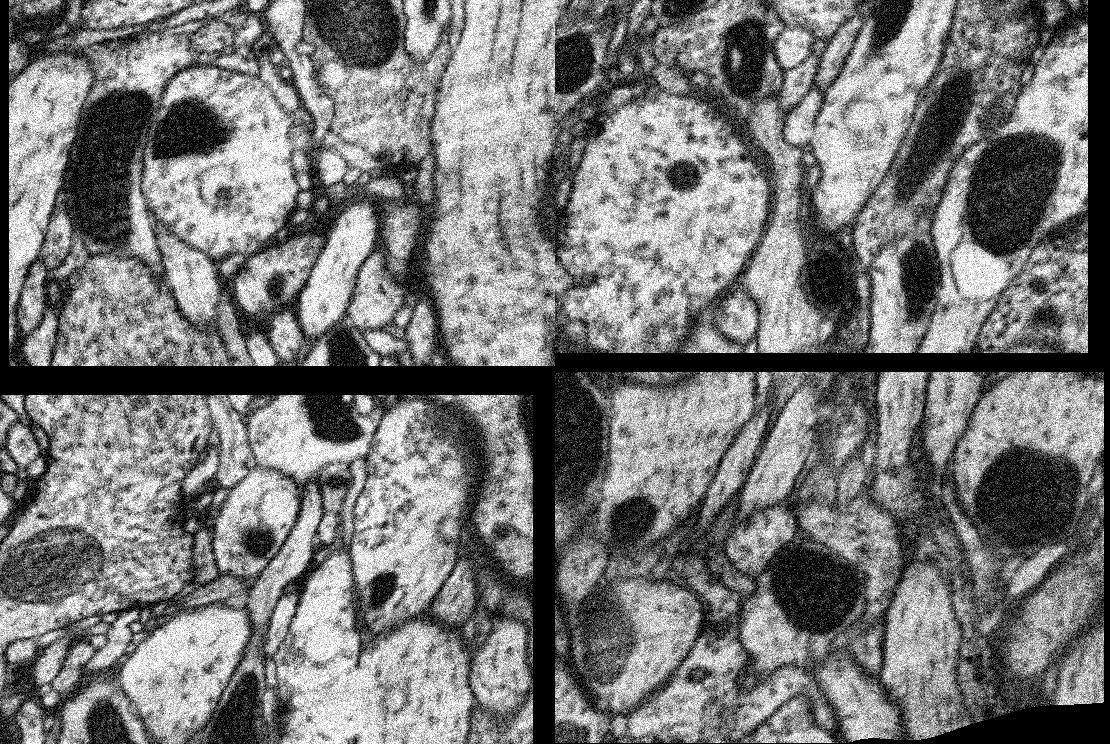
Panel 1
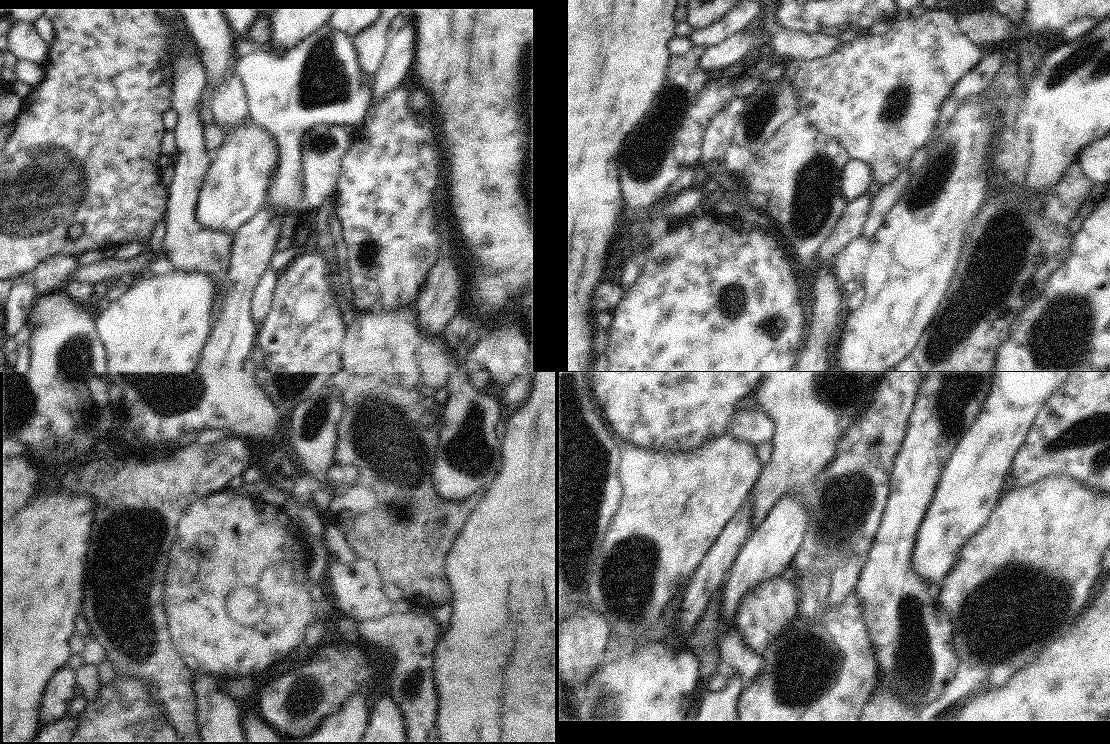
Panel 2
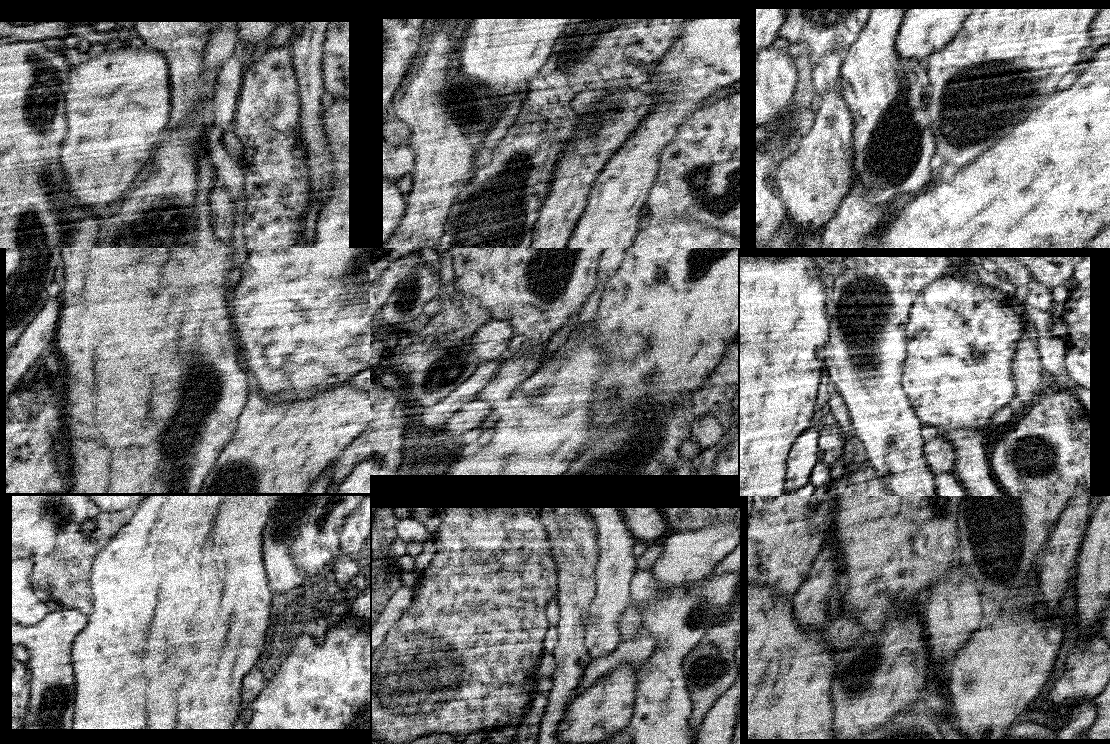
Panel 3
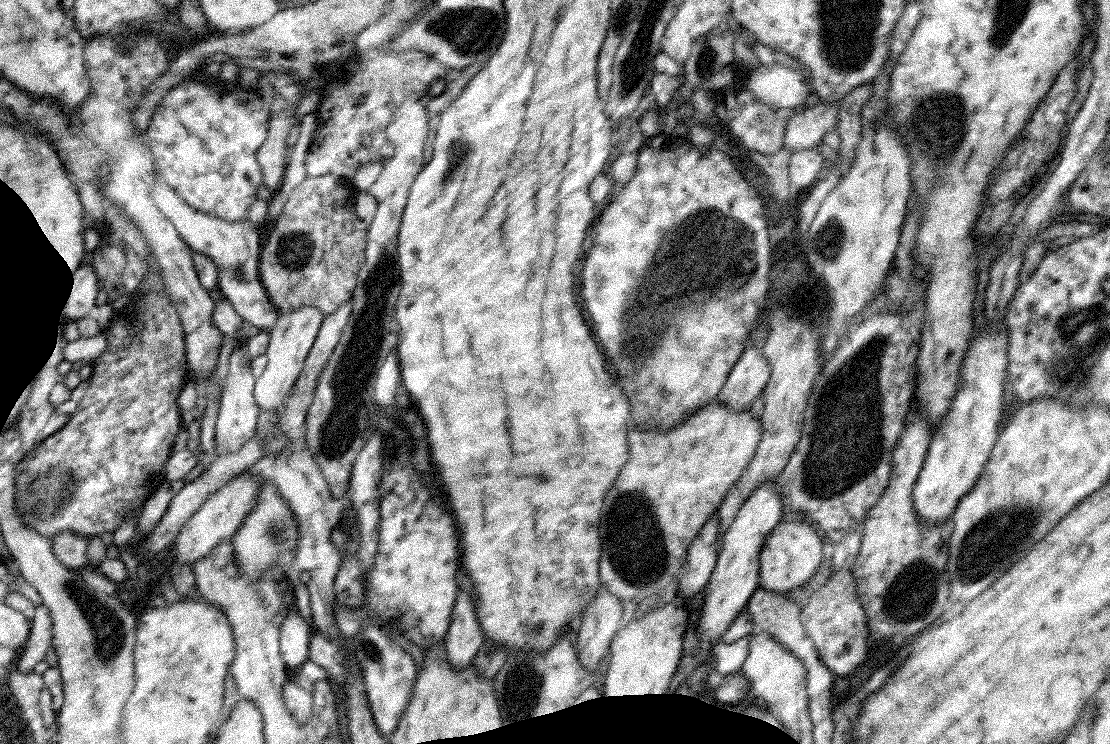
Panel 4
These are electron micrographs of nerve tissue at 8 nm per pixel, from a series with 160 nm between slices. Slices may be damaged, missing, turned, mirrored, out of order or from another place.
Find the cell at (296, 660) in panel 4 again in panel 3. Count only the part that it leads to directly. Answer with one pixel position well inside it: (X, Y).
(230, 80)

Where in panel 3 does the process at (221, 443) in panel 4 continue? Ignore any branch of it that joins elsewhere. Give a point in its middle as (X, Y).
(617, 565)

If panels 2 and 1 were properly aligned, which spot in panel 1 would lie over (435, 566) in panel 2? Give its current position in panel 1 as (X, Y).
(406, 137)

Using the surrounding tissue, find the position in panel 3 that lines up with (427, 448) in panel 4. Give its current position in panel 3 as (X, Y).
(51, 416)

